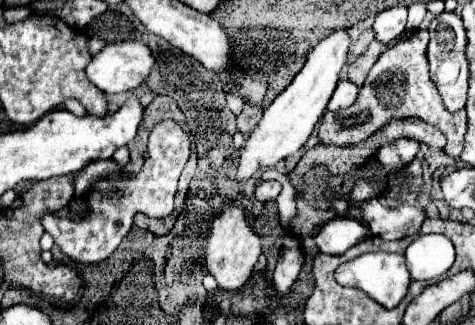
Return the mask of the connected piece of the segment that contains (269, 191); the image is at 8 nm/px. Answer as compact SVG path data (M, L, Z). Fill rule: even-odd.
M261 181L253 193L255 201L267 203L267 201L275 201L277 195L281 193L281 183L279 181Z

